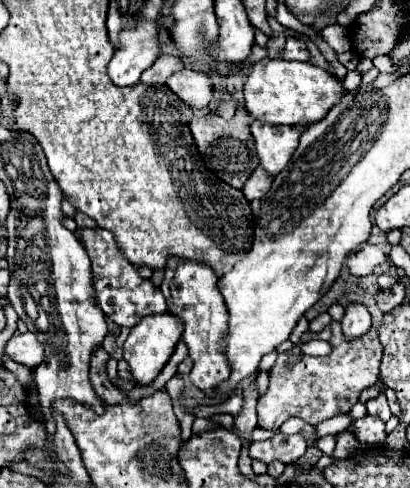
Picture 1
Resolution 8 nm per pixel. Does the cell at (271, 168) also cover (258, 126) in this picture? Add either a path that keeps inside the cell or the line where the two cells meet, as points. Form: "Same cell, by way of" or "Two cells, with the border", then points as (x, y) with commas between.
Same cell, by way of (260, 147)

